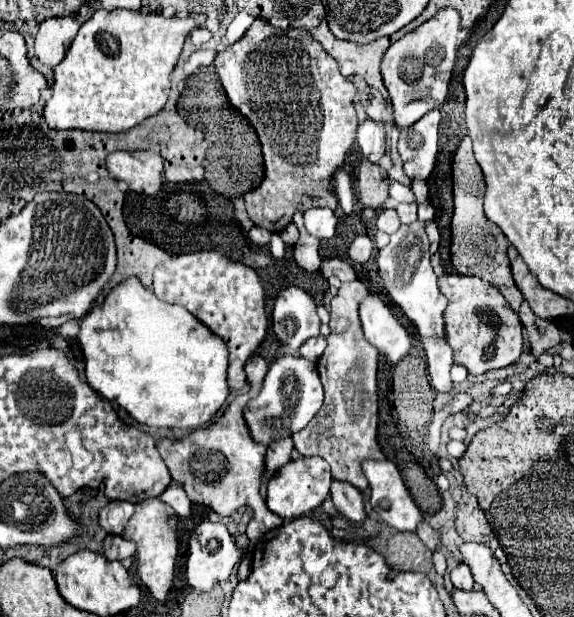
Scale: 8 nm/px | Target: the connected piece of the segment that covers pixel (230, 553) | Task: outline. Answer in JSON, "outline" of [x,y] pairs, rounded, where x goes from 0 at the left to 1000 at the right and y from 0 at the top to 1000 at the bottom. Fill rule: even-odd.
{"outline":[[[366,843],[359,846],[348,846],[341,853],[341,859],[334,862],[331,869],[331,878],[328,878],[328,911],[324,911],[324,937],[328,937],[328,947],[341,956],[352,956],[352,959],[362,959],[369,956],[380,943],[390,943],[401,930],[404,930],[404,921],[418,911],[418,901],[422,901],[422,891],[411,885],[408,872],[397,865],[394,853],[390,849],[373,849]]]}

